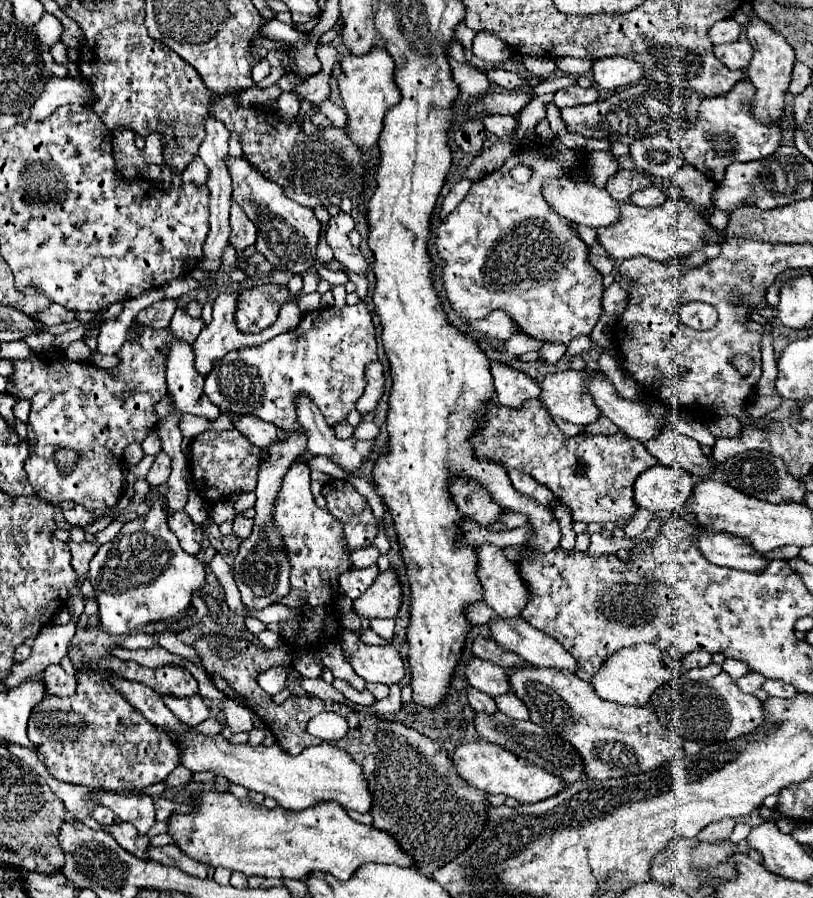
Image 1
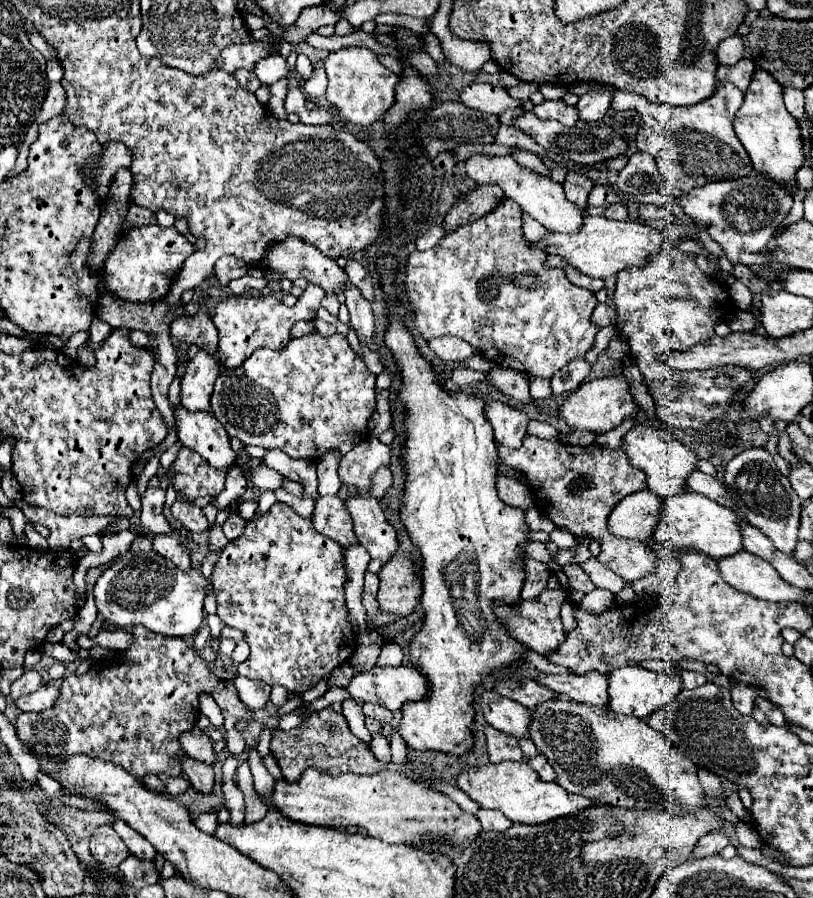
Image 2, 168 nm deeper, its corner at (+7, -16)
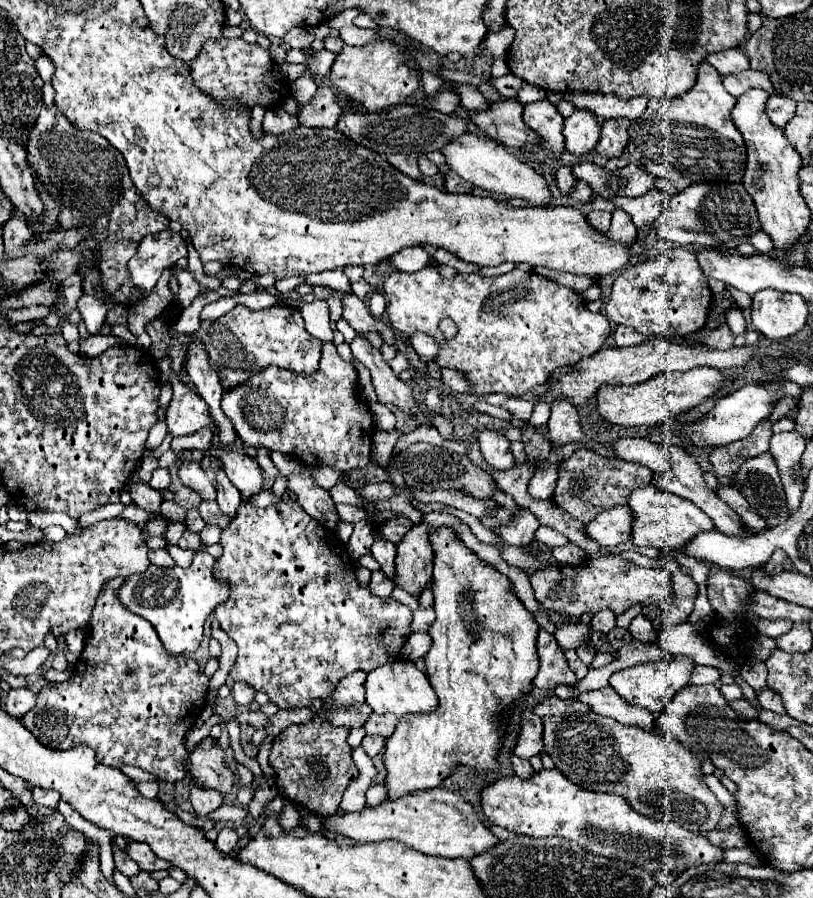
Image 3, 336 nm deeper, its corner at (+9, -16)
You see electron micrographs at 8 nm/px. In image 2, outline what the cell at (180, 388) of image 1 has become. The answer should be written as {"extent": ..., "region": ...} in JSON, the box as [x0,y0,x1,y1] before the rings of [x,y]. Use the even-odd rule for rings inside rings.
{"extent":[176,408,238,470],"region":[[[176,408],[176,428],[178,440],[196,450],[212,468],[228,470],[238,462],[238,454],[230,448],[228,434],[224,426],[208,412],[184,412],[184,408]]]}

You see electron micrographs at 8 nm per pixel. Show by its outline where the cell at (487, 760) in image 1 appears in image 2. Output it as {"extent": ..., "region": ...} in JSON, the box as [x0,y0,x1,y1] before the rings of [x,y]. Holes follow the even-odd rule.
{"extent":[458,760,598,824],"region":[[[524,760],[472,768],[458,776],[458,788],[464,790],[470,800],[478,802],[480,808],[500,810],[512,822],[518,822],[518,824],[544,824],[544,822],[556,820],[556,818],[574,816],[582,810],[598,804],[596,800],[564,792],[564,788],[560,788],[560,784],[556,784],[556,782],[540,780],[536,770],[532,770],[530,764]]]}

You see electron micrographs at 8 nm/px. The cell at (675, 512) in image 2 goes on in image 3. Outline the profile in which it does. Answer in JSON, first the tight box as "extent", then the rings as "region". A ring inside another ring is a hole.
{"extent":[628,484,716,550],"region":[[[656,484],[636,488],[630,494],[628,506],[634,512],[632,542],[636,546],[646,546],[646,548],[654,546],[658,550],[664,550],[664,548],[674,550],[674,548],[682,548],[682,544],[690,544],[690,540],[694,540],[698,532],[716,530],[714,522],[698,506],[694,506],[690,500],[684,500],[672,492],[664,492]]]}

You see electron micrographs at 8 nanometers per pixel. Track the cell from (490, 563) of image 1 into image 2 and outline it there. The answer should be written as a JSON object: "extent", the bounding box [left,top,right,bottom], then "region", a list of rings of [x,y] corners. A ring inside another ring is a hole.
{"extent":[496,588,566,656],"region":[[[546,588],[538,596],[538,600],[522,600],[520,606],[502,606],[502,604],[498,604],[496,614],[504,620],[508,632],[512,632],[512,636],[516,640],[526,644],[534,652],[538,652],[542,656],[548,656],[548,654],[556,652],[558,646],[566,638],[564,628],[562,628],[562,620],[560,620],[560,608],[562,608],[564,598],[566,598],[564,590],[550,590],[550,588]]]}

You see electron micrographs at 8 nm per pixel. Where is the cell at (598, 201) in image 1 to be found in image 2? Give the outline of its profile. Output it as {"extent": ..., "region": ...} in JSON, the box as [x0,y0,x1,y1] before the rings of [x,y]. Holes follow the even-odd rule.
{"extent":[466,154,584,232],"region":[[[472,154],[466,160],[466,176],[472,178],[478,186],[486,186],[486,184],[500,186],[506,198],[518,202],[522,206],[522,210],[528,212],[532,218],[536,218],[546,230],[576,232],[576,228],[580,228],[580,220],[584,218],[584,210],[566,200],[562,186],[546,176],[540,176],[528,168],[522,168],[512,156]]]}

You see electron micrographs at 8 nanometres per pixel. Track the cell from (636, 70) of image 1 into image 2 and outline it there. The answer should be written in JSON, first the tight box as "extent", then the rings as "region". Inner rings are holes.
{"extent":[576,88,610,122],"region":[[[602,88],[600,92],[586,92],[584,96],[580,96],[580,102],[576,104],[578,110],[578,118],[582,122],[598,122],[604,118],[604,114],[608,112],[610,104],[608,104],[608,90]]]}

